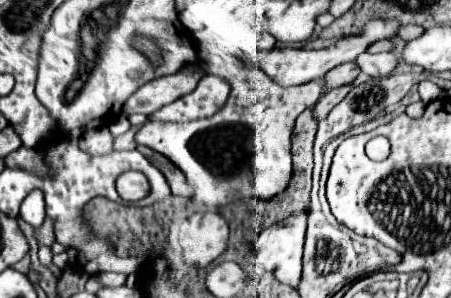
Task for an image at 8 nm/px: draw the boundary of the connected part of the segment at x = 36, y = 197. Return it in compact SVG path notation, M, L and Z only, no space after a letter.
M32 191L20 207L20 217L28 221L32 227L40 227L44 221L44 199L42 191Z

